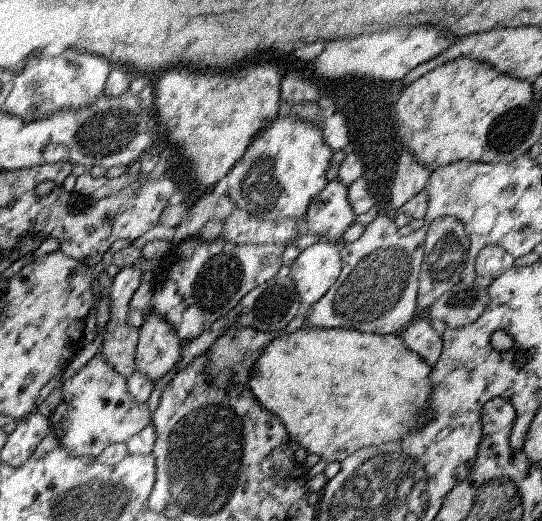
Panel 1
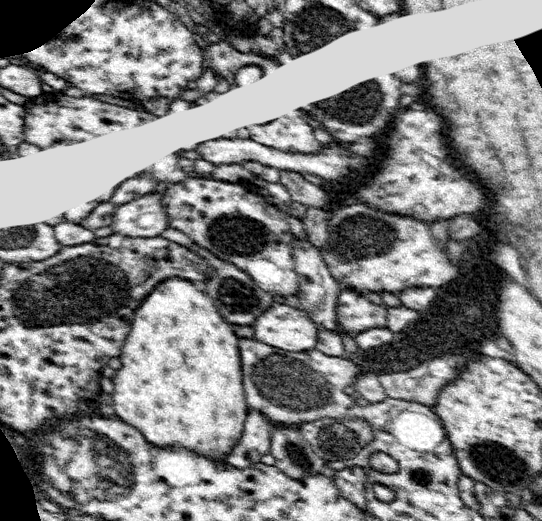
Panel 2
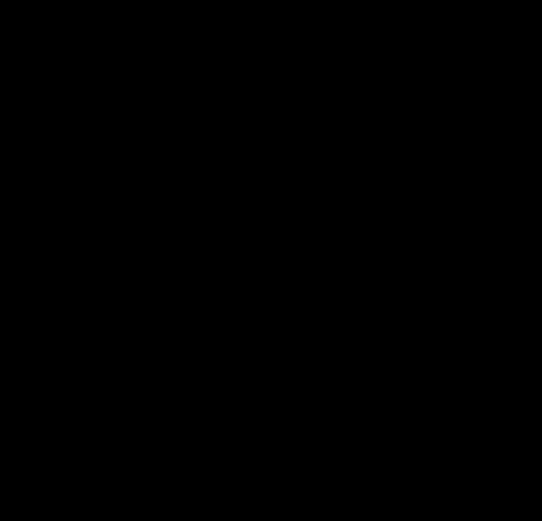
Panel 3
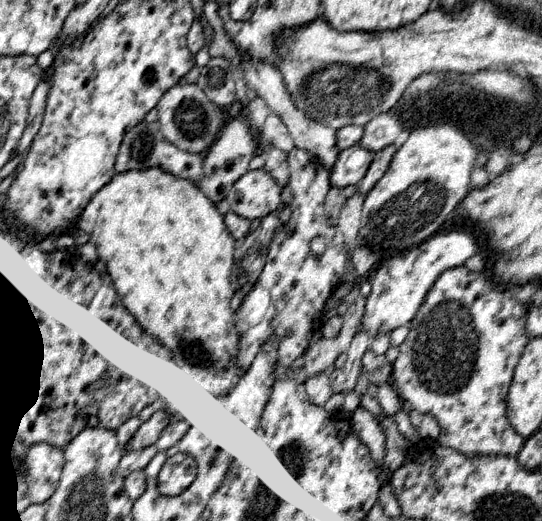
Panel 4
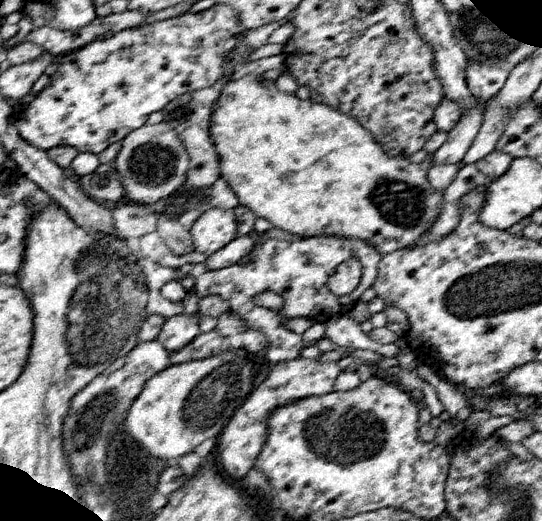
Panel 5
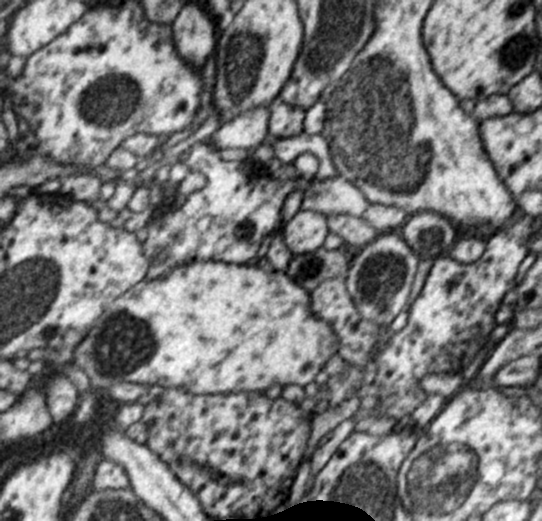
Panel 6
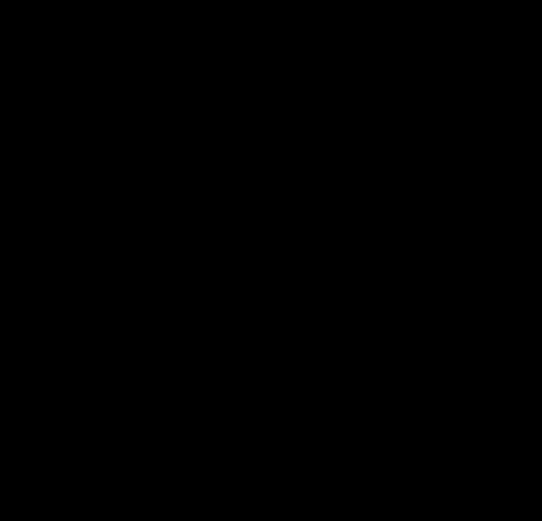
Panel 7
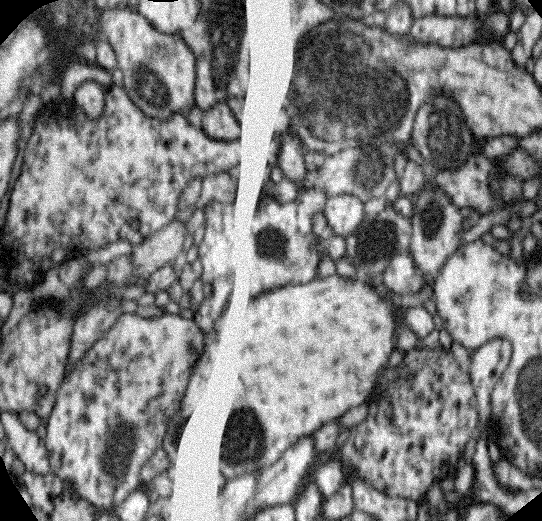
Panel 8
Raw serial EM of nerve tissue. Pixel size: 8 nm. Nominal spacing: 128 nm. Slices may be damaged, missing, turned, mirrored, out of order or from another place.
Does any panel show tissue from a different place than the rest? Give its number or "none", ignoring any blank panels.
none

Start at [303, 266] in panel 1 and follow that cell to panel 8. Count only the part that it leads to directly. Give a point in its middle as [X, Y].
[344, 213]

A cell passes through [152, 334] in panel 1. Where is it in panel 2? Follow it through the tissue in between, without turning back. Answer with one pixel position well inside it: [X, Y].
[145, 217]

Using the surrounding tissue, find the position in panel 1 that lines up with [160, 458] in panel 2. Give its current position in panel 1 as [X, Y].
[397, 433]

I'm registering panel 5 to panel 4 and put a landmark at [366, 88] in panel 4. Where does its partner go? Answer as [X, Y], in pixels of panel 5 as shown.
[102, 331]

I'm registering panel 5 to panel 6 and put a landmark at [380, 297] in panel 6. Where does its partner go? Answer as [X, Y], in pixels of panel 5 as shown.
[164, 145]

